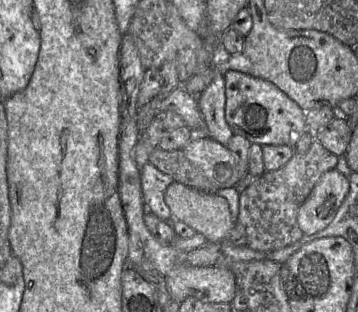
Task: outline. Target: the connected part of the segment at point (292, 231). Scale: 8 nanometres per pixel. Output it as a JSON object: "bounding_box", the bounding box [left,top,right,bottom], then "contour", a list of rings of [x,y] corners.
{"bounding_box":[237,138,339,252],"contour":[[[316,138],[304,154],[292,158],[275,171],[255,177],[244,190],[239,190],[237,223],[245,228],[246,245],[259,252],[272,252],[299,241],[304,235],[297,223],[299,207],[307,199],[320,176],[336,167],[339,157],[326,150]]]}

